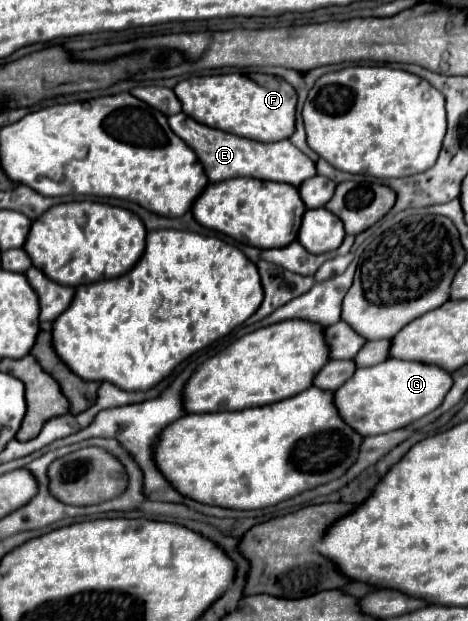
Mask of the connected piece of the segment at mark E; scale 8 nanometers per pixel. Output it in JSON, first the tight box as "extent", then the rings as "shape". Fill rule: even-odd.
{"extent":[169,112,317,186],"shape":[[[183,112],[171,116],[169,126],[197,154],[197,160],[203,164],[203,170],[209,182],[219,182],[219,180],[237,178],[237,176],[251,176],[259,180],[273,180],[273,182],[299,186],[303,180],[317,174],[313,160],[309,160],[301,150],[297,150],[289,140],[263,144],[249,138],[239,138],[235,134],[215,130],[205,124],[197,124],[193,118],[185,116]]]}

